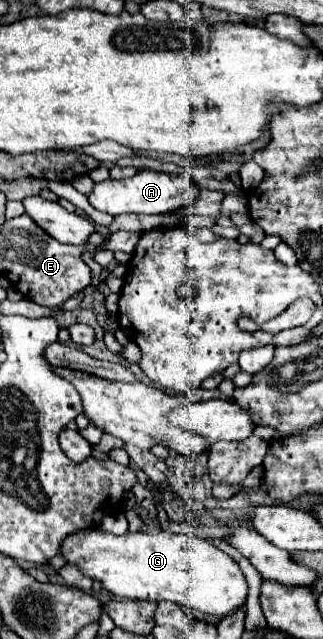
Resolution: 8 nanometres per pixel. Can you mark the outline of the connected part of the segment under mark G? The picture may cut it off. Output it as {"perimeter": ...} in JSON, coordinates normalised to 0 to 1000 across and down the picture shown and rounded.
{"perimeter":[[[276,826],[257,833],[214,836],[183,864],[207,883],[238,886],[263,901],[307,908],[319,920],[368,936],[393,939],[523,939],[542,945],[560,945],[573,951],[610,951],[635,961],[659,964],[697,964],[721,955],[734,955],[752,939],[765,936],[765,911],[728,876],[666,858],[659,851],[591,839],[591,836],[536,836],[517,829],[492,833],[387,833],[375,839],[356,839],[344,833],[307,829],[307,826]]]}

